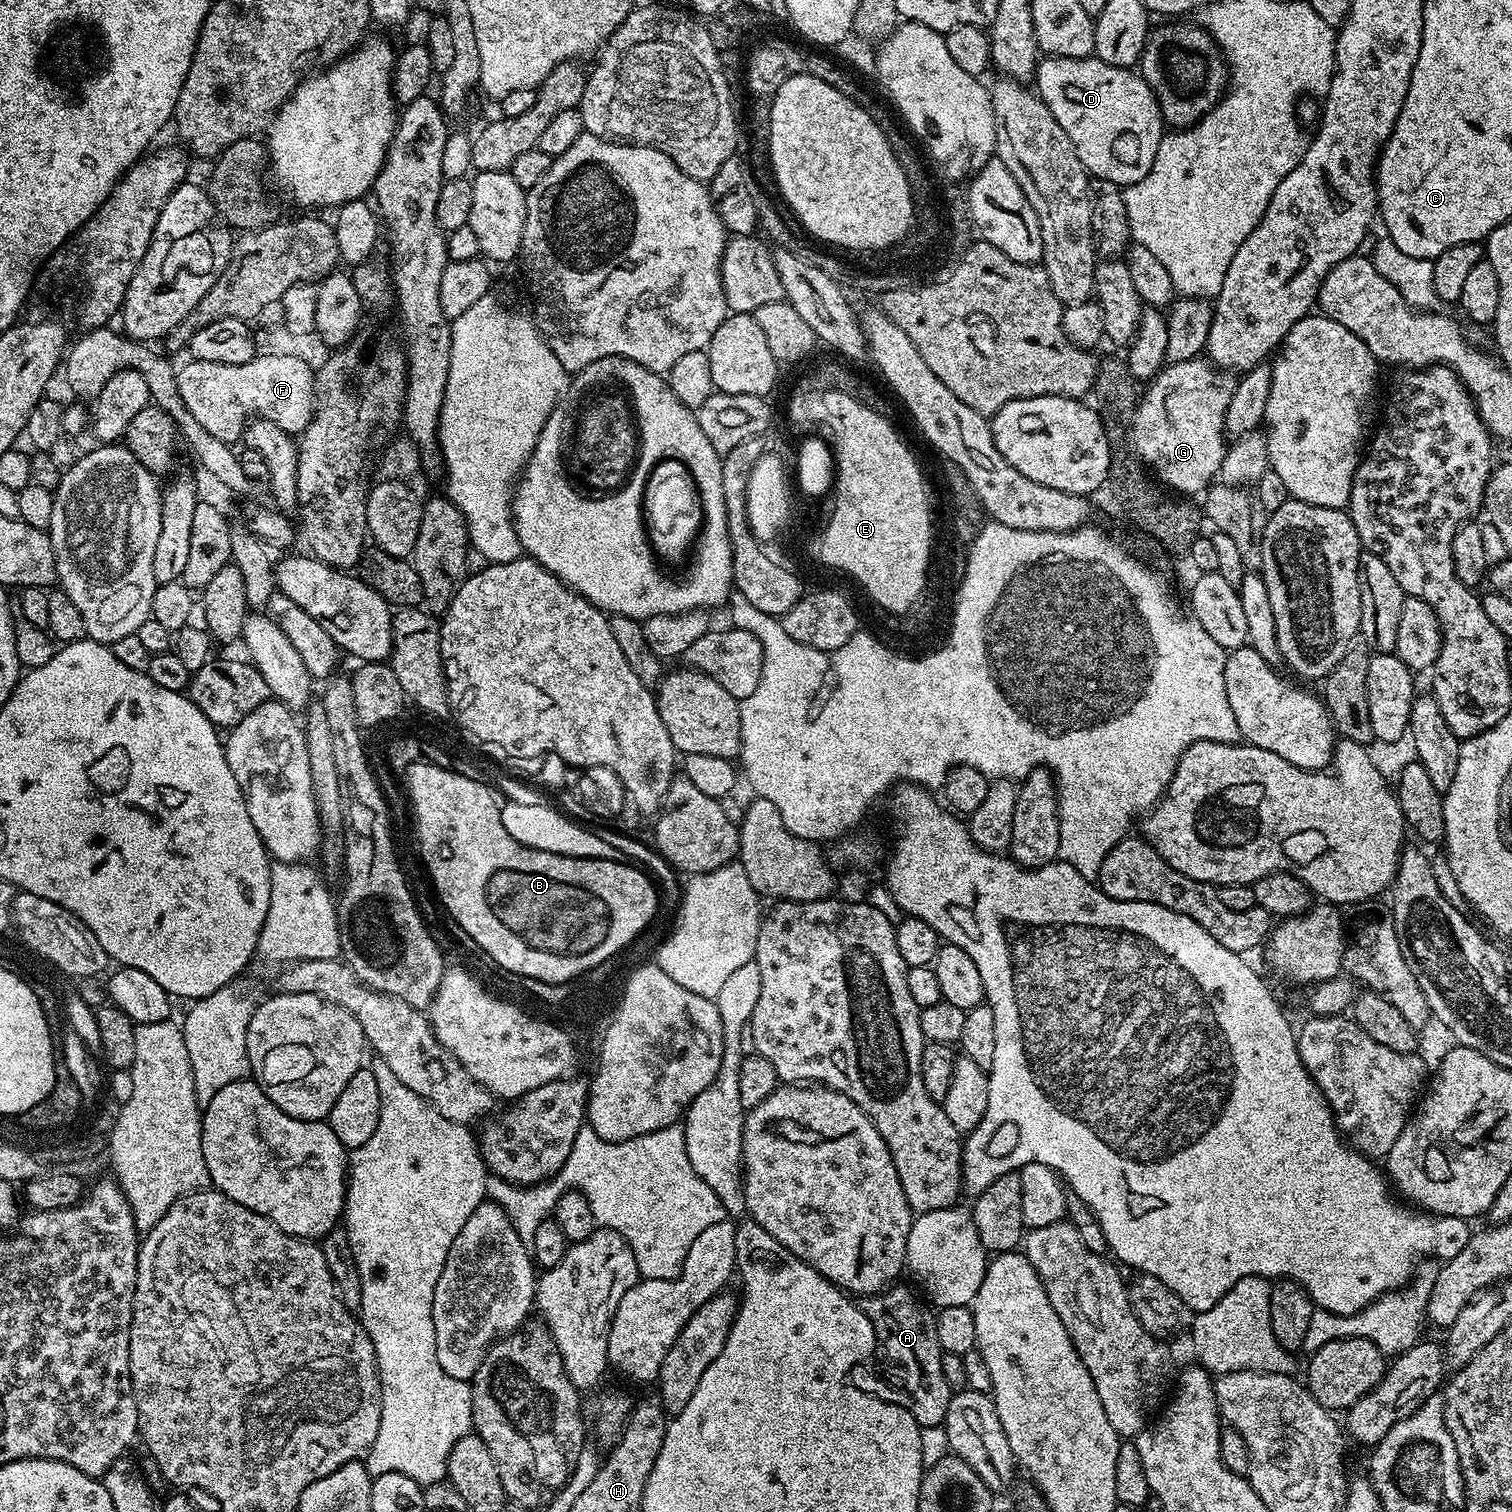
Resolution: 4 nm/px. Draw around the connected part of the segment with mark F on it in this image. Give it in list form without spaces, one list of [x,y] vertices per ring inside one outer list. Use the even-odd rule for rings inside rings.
[[[272,352],[269,356],[257,354],[250,362],[241,364],[219,364],[195,358],[189,361],[176,373],[178,394],[196,421],[222,442],[235,445],[243,437],[244,429],[257,417],[282,426],[289,434],[303,433],[304,427],[312,421],[312,411],[316,408],[316,373],[313,365],[308,365],[300,356],[291,356],[288,352]]]

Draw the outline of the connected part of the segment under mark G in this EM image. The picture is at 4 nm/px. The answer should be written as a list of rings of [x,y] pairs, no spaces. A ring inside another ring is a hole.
[[[1204,358],[1186,362],[1165,363],[1148,385],[1143,389],[1132,419],[1130,443],[1139,459],[1150,469],[1153,477],[1165,489],[1185,497],[1203,493],[1219,477],[1222,458],[1226,451],[1226,408],[1236,389],[1236,380],[1225,369]]]

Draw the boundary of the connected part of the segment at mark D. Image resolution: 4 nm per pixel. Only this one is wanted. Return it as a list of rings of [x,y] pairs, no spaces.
[[[1050,56],[1037,63],[1034,88],[1062,130],[1066,130],[1089,177],[1127,186],[1142,182],[1142,178],[1150,174],[1150,166],[1154,166],[1154,154],[1158,154],[1158,146],[1166,134],[1166,125],[1156,95],[1139,71],[1110,66],[1095,58],[1083,60]]]

